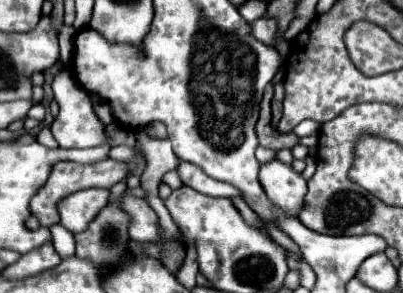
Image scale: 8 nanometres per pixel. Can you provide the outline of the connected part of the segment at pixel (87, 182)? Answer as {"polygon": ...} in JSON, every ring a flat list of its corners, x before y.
{"polygon":[[106,157,104,161,98,161,98,163,90,163,90,165,82,165,82,163,74,163,74,161,58,161,58,163,54,163,54,167,50,171,48,181,32,197,32,201,30,201,30,213,40,221,42,227,52,227,52,225,60,223,58,203,62,199,66,199,68,195,72,195,76,191,82,191,82,189,92,189,92,187,110,189,118,181,126,179,130,173,132,173,132,163,114,161,110,157]]}

